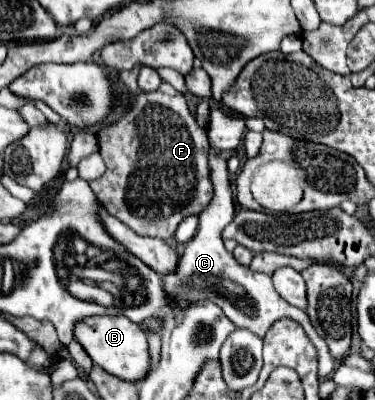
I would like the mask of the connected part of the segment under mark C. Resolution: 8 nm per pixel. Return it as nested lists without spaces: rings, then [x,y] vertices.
[[[211,109],[211,123],[207,129],[209,141],[211,141],[211,151],[209,151],[209,167],[211,167],[211,181],[215,187],[215,195],[211,199],[211,203],[205,207],[205,211],[199,217],[199,231],[197,235],[185,245],[183,255],[177,261],[177,269],[169,275],[163,277],[163,285],[165,285],[165,293],[169,297],[169,301],[173,305],[179,303],[193,303],[193,301],[201,301],[201,299],[209,299],[213,303],[217,303],[223,313],[237,325],[237,327],[245,327],[257,335],[265,335],[267,329],[283,317],[289,317],[293,321],[297,321],[303,329],[305,335],[309,337],[309,341],[313,341],[315,349],[317,349],[317,359],[319,359],[319,377],[325,379],[333,373],[335,369],[335,359],[331,357],[325,341],[317,335],[317,331],[313,329],[313,325],[309,323],[309,317],[305,311],[301,311],[299,307],[289,305],[273,287],[273,281],[269,275],[265,273],[255,273],[249,267],[243,267],[235,261],[235,257],[225,249],[223,239],[221,239],[221,231],[225,229],[225,225],[229,225],[229,221],[233,221],[235,217],[235,205],[233,205],[233,193],[229,187],[229,173],[227,173],[227,161],[225,159],[217,159],[215,155],[219,151],[225,149],[235,149],[241,143],[241,137],[245,133],[245,121],[243,119],[231,119],[227,115],[223,115],[219,109]]]

